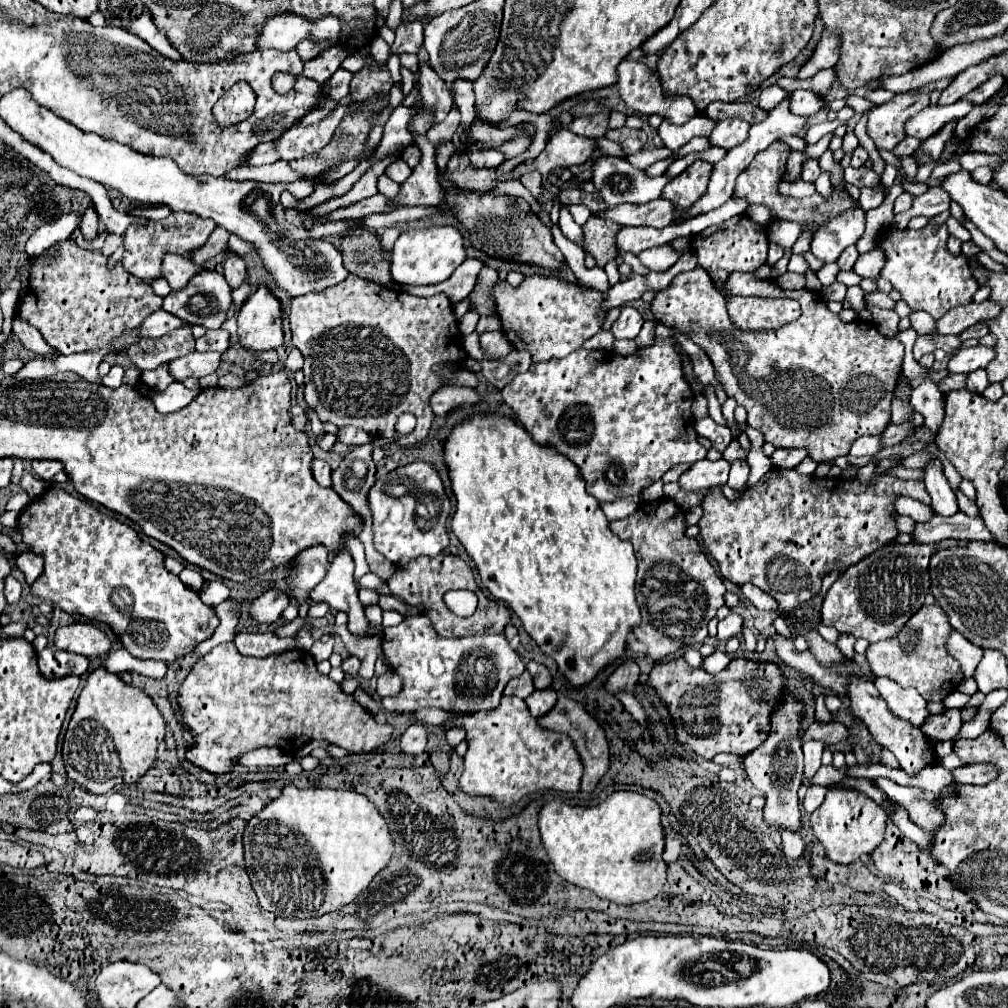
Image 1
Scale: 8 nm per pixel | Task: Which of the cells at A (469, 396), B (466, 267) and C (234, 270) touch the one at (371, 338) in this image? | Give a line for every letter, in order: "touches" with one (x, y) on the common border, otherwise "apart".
A: touches (432, 395)
B: touches (427, 297)
C: apart

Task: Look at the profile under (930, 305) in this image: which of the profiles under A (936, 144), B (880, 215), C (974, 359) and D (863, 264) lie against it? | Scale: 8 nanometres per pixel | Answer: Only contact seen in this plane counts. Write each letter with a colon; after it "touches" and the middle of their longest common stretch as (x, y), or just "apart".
A: apart
B: touches (882, 235)
C: apart
D: touches (885, 259)

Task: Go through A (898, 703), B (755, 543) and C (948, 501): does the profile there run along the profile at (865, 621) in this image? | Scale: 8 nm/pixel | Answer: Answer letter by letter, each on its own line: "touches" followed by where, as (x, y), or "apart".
A: apart
B: touches (866, 556)
C: apart

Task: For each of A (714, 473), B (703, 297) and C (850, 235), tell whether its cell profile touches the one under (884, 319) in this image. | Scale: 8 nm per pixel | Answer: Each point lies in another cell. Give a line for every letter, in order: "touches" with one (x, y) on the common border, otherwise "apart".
A: apart
B: touches (881, 333)
C: apart

